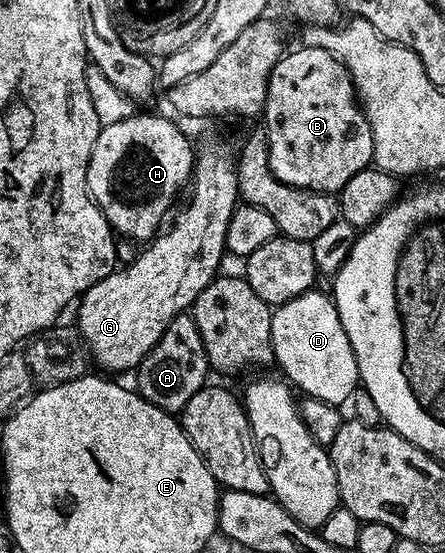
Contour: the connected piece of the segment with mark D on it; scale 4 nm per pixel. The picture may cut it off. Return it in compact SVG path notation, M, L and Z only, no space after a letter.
M311 288L303 295L273 309L273 359L276 368L281 368L280 372L298 390L301 388L300 392L304 396L341 407L344 406L344 401L359 389L357 360L347 339L347 331L343 331L336 303L328 292L320 293L319 289Z

